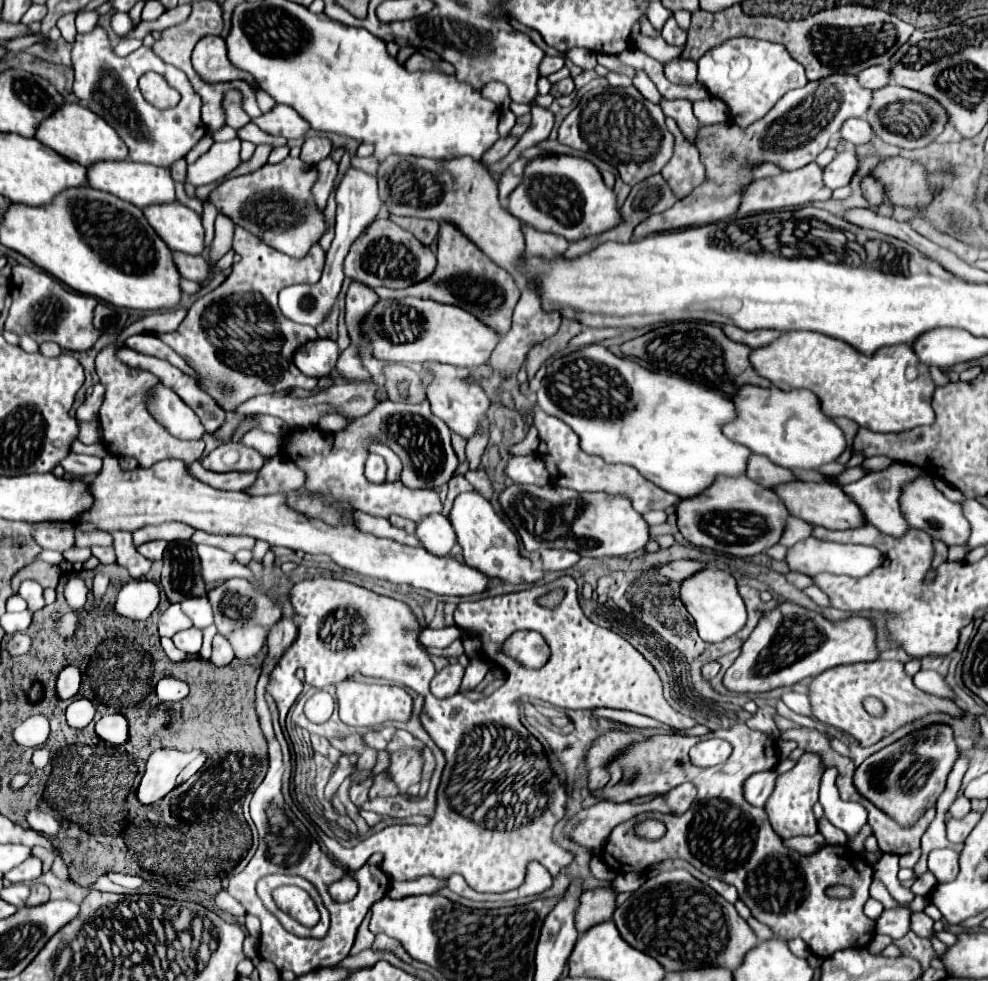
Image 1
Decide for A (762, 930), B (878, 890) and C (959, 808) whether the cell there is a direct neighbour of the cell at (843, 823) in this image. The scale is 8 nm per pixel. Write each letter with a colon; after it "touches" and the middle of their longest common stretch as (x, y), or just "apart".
A: apart
B: apart
C: apart

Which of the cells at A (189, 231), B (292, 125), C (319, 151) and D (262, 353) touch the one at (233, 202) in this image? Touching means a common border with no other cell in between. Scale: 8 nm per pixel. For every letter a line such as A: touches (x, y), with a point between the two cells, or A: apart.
A: apart
B: apart
C: touches (306, 162)
D: touches (270, 245)

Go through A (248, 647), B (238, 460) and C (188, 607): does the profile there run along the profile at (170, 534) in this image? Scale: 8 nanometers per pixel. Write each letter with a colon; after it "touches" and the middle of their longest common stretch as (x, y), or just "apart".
A: apart
B: apart
C: apart

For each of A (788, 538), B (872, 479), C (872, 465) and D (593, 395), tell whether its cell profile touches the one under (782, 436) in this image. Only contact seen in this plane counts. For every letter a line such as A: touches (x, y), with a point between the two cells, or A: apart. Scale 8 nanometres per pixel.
A: apart
B: apart
C: apart
D: touches (728, 423)

